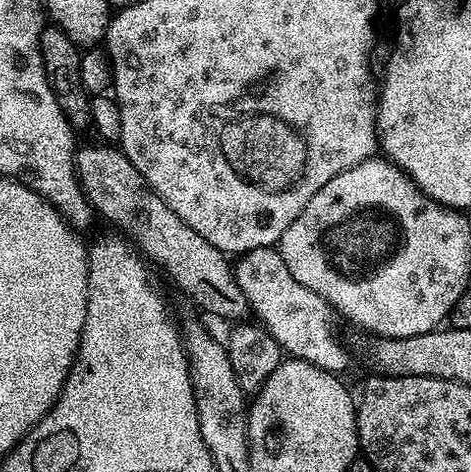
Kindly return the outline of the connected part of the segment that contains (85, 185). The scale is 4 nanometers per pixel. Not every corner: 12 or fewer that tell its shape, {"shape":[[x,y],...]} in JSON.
{"shape":[[80,147],[102,214],[199,309],[250,313],[234,263],[143,180],[124,149]]}

